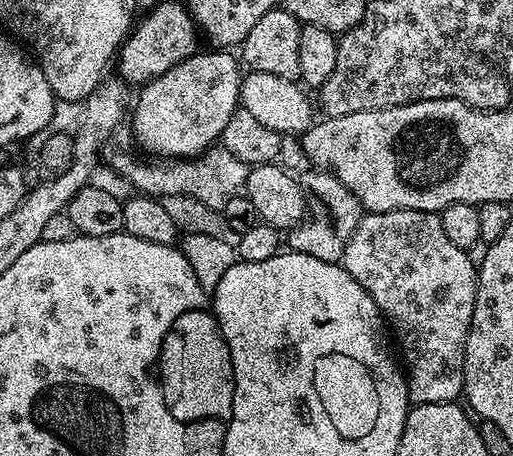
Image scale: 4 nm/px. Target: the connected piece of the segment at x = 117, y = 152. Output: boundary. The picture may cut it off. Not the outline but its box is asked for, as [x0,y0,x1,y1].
[101,130,249,210]

